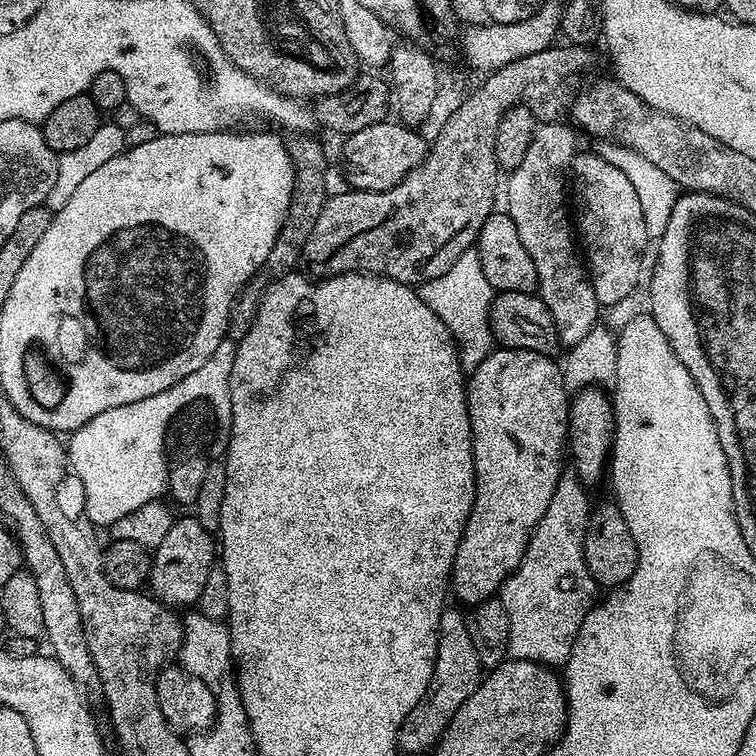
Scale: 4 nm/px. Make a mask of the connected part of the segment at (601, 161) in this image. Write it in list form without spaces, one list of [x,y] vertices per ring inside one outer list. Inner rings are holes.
[[[592,150],[577,151],[570,176],[577,180],[576,204],[580,207],[578,240],[596,301],[602,306],[620,304],[635,290],[640,280],[640,271],[644,268],[644,247],[650,243],[638,194],[630,178],[626,178],[618,166],[610,166],[606,158]]]

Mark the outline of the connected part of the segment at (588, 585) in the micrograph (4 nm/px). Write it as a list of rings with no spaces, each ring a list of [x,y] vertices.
[[[561,475],[558,486],[554,490],[554,498],[550,498],[550,506],[546,506],[546,514],[542,514],[538,526],[532,531],[522,562],[509,574],[499,590],[498,598],[510,622],[508,655],[513,660],[529,660],[549,666],[567,664],[574,642],[578,638],[578,630],[586,614],[597,603],[598,585],[596,579],[590,574],[584,557],[584,539],[588,529],[588,519],[592,516],[594,507],[594,501],[588,497],[587,491],[589,492],[589,489],[579,476]]]

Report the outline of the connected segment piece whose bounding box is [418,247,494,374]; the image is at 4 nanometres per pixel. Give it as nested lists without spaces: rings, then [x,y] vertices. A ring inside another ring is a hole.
[[[475,247],[467,248],[446,270],[446,274],[438,274],[438,278],[430,278],[418,286],[422,302],[442,318],[442,326],[450,330],[452,341],[456,343],[456,353],[460,359],[460,368],[470,374],[494,351],[492,327],[490,326],[490,310],[494,289],[486,282],[486,274],[482,274],[482,262],[478,258]]]

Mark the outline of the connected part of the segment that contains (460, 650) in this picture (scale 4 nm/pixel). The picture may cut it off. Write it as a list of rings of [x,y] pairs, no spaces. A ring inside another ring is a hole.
[[[445,607],[444,613],[440,616],[434,674],[430,678],[430,686],[422,702],[418,702],[414,710],[410,710],[410,714],[398,730],[396,743],[401,753],[424,751],[427,753],[435,748],[436,743],[440,741],[440,735],[446,730],[454,714],[458,714],[462,702],[466,702],[466,698],[474,694],[474,690],[481,682],[482,669],[478,662],[478,654],[474,651],[474,642],[470,642],[468,621],[465,613],[463,611],[460,613],[461,609],[456,608]]]

